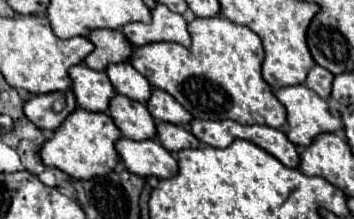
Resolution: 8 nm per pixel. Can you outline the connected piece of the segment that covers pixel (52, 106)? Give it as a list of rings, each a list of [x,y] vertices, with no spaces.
[[[71,90],[65,92],[49,92],[49,94],[39,94],[31,96],[23,104],[23,114],[37,126],[37,128],[47,128],[55,130],[69,112],[77,108],[75,96]]]

